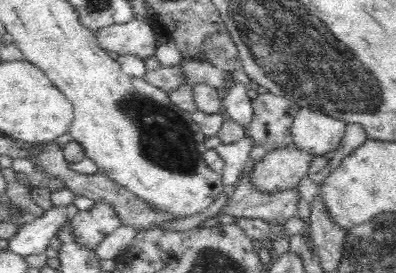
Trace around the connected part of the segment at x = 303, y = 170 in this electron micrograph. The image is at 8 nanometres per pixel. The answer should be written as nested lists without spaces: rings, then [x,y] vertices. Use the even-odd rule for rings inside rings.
[[[302,148],[270,150],[260,162],[256,162],[251,174],[252,186],[261,190],[261,193],[274,193],[296,188],[301,179],[307,176],[315,156]]]

